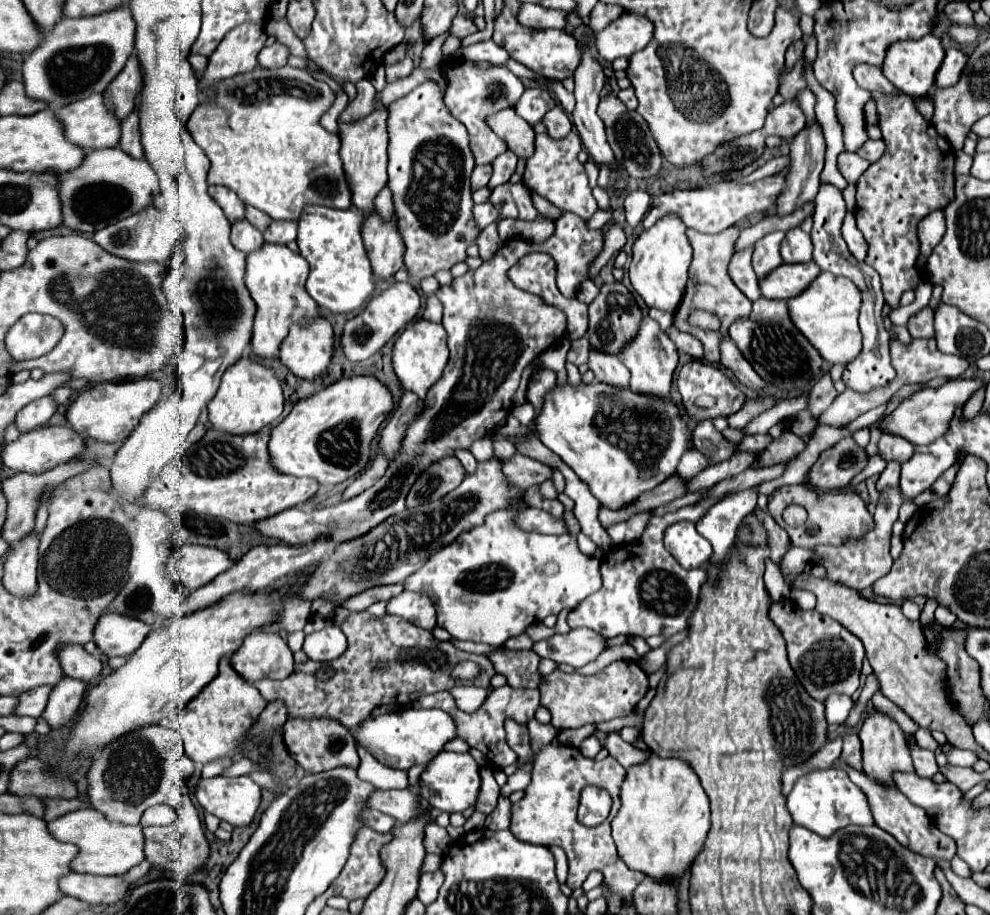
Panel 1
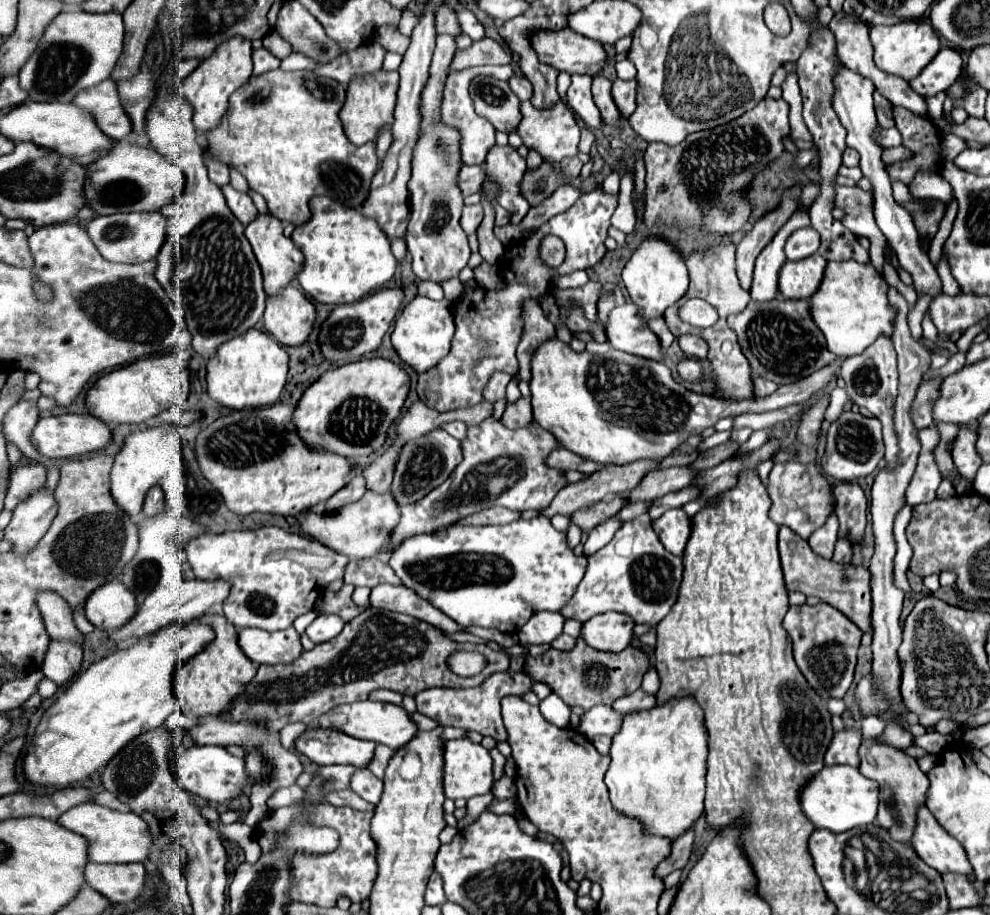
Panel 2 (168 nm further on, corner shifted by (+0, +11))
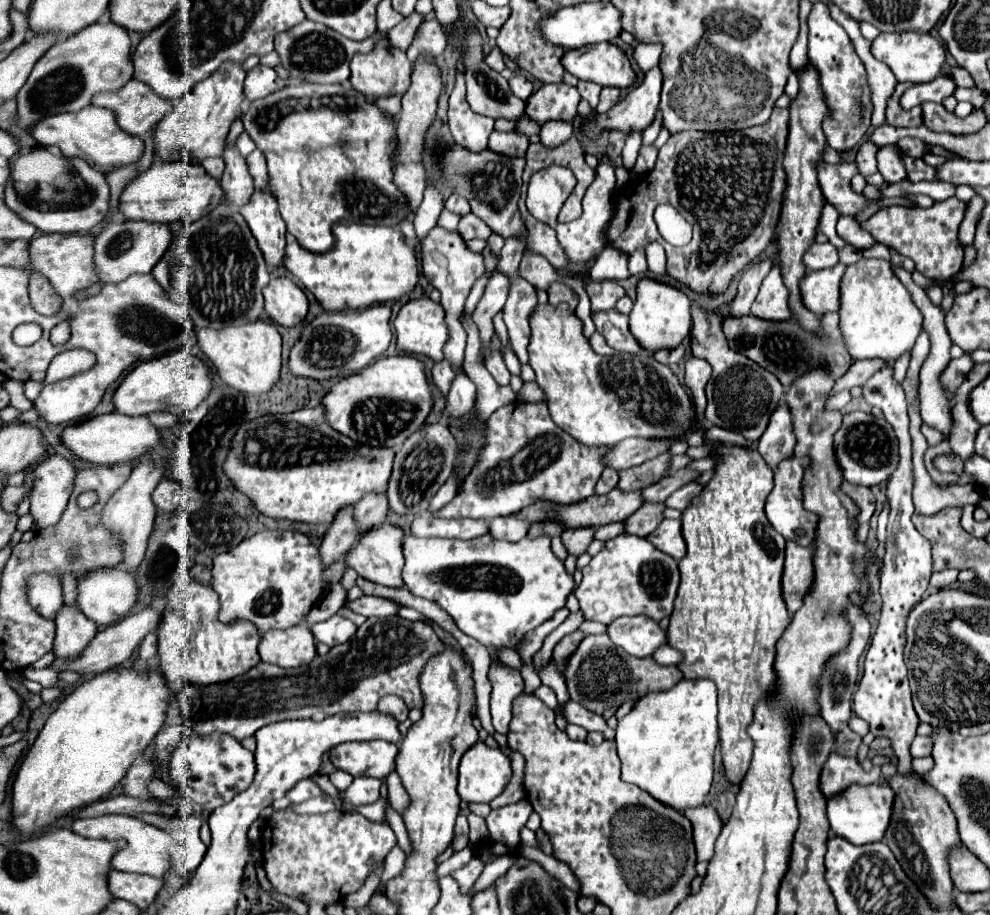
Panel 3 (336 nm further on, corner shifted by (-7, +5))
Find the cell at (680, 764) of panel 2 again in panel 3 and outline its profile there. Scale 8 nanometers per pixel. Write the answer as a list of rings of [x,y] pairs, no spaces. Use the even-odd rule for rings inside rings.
[[[682,680],[668,692],[640,698],[632,712],[618,720],[616,728],[622,780],[646,790],[676,812],[704,804],[712,786],[716,746],[716,686],[710,680]]]

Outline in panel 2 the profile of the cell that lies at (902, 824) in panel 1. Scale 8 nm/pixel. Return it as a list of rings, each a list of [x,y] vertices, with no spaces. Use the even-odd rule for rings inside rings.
[[[921,808],[917,814],[913,846],[919,858],[933,866],[939,874],[953,872],[969,876],[973,872],[963,846],[943,830],[927,808]]]

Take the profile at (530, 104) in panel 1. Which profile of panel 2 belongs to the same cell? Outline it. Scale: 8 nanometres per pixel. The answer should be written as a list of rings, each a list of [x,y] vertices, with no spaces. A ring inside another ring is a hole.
[[[525,76],[509,78],[509,86],[511,86],[511,90],[515,92],[515,96],[519,100],[529,100],[533,96],[533,86],[531,86],[531,82]]]

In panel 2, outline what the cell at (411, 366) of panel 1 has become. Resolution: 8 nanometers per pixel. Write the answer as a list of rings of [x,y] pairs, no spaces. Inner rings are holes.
[[[415,296],[397,316],[395,328],[391,334],[391,344],[401,356],[403,362],[407,362],[411,368],[415,368],[419,374],[431,370],[443,356],[449,354],[451,338],[455,332],[453,324],[453,304],[447,300],[429,300],[423,296]]]

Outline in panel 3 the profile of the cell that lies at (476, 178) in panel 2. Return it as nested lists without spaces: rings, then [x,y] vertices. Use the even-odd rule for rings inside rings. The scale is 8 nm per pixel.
[[[452,192],[450,198],[446,200],[446,208],[452,210],[452,212],[456,212],[456,214],[462,214],[462,216],[470,214],[470,202],[464,196],[456,194],[456,192]]]

